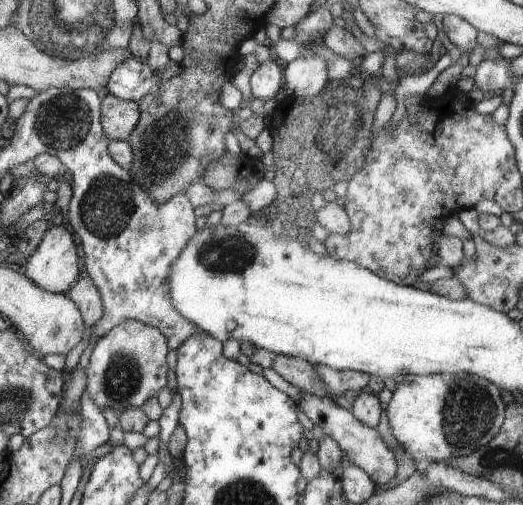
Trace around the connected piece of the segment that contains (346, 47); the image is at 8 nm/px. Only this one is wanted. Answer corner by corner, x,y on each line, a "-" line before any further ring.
336,21
323,33
322,41
331,51
348,60
357,59
359,54
362,55
361,59
368,55
359,39
350,32
348,27
343,27
340,21

